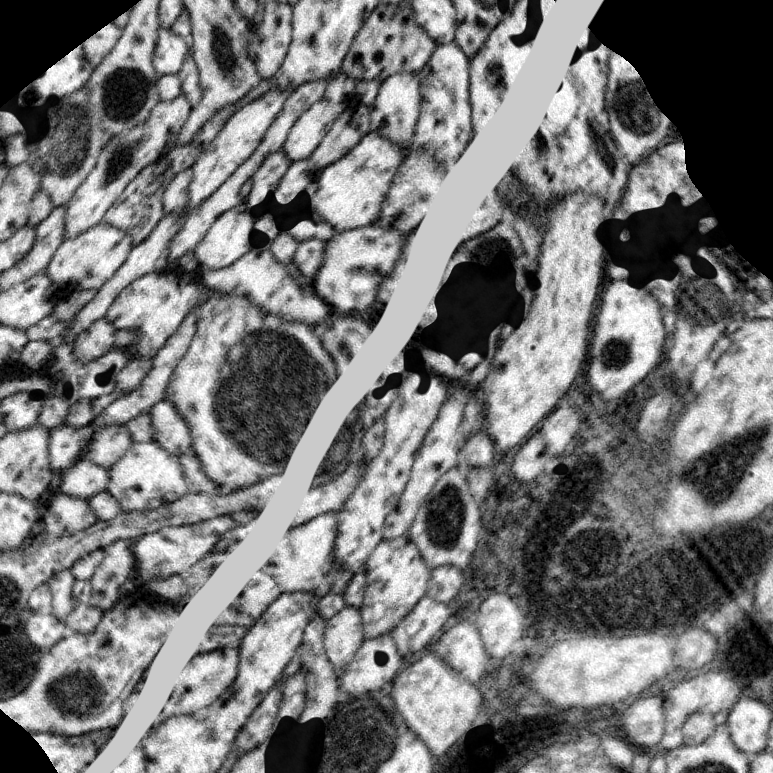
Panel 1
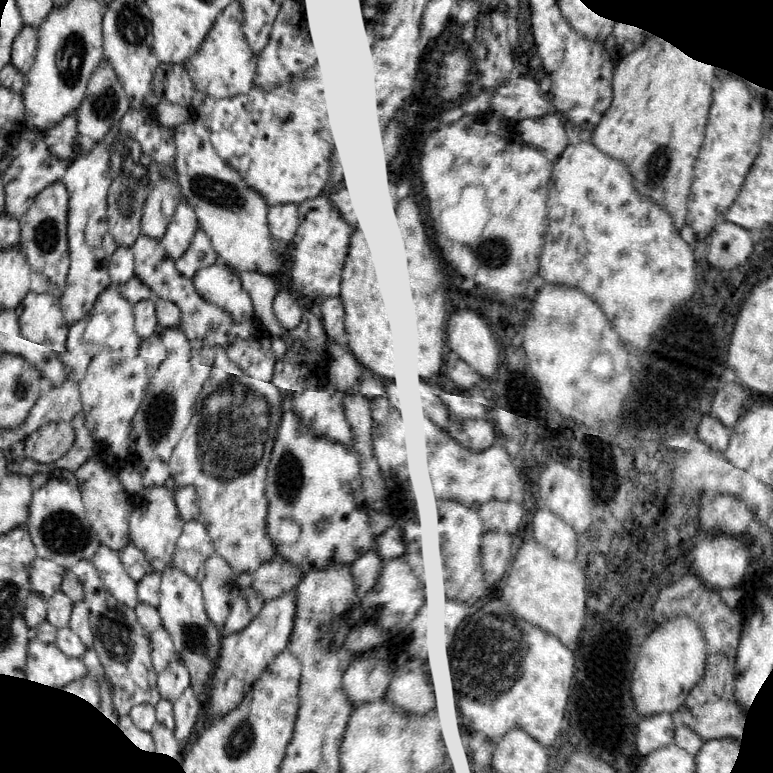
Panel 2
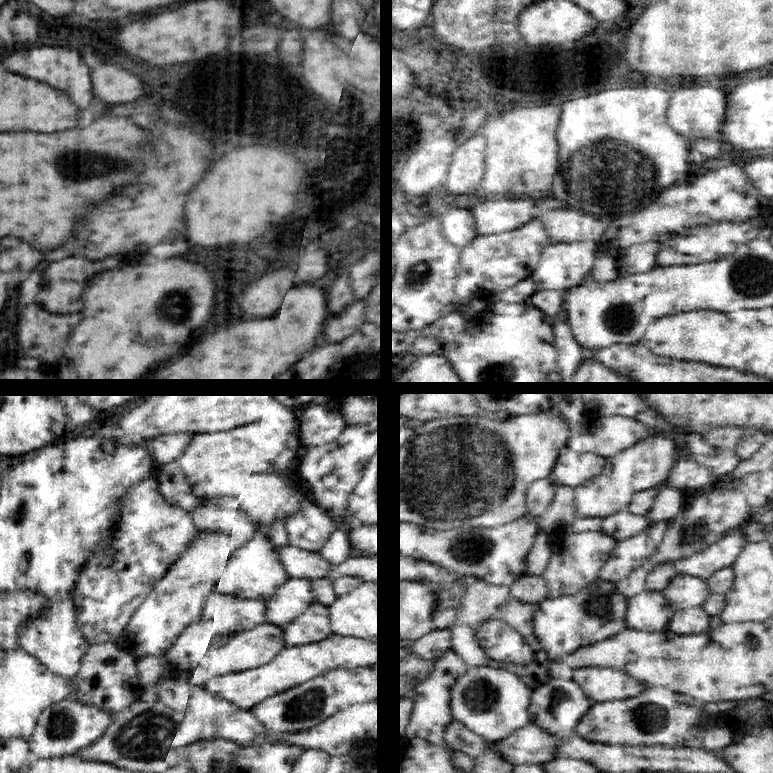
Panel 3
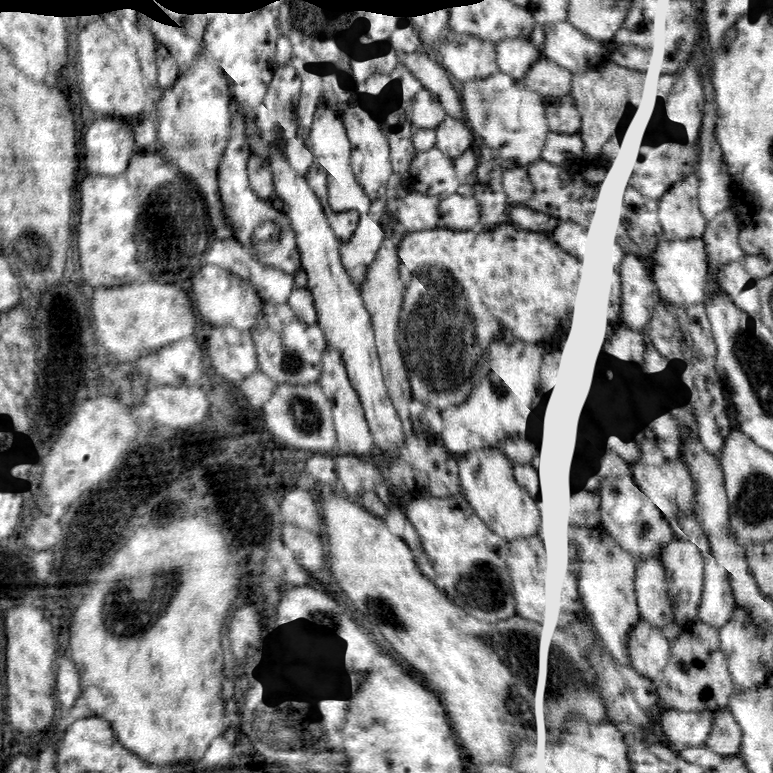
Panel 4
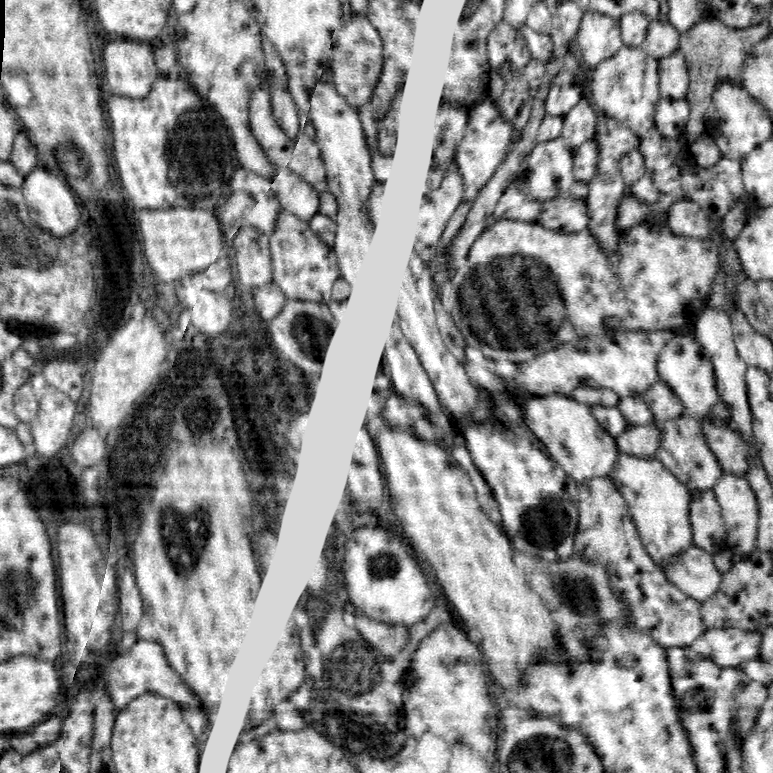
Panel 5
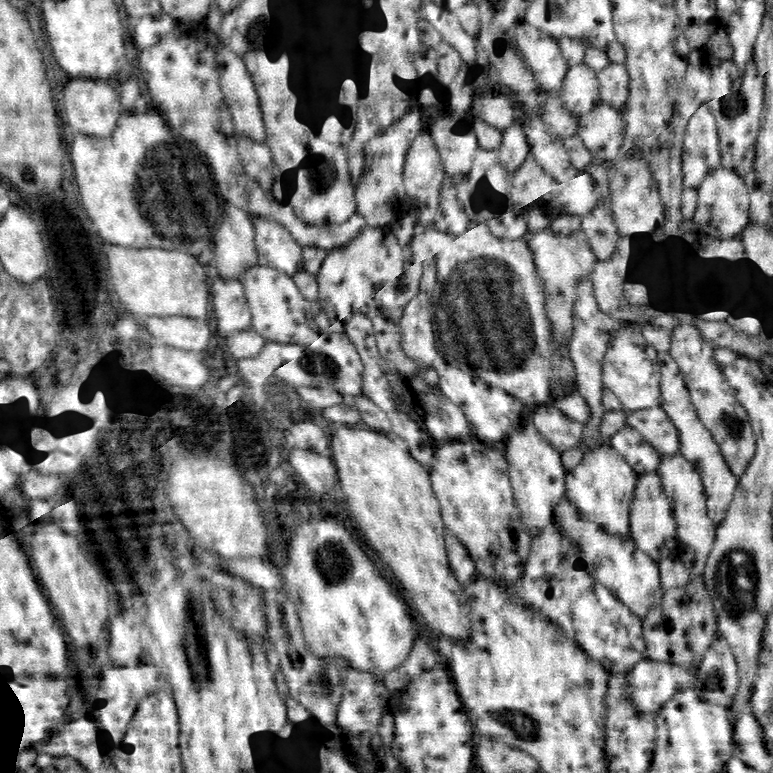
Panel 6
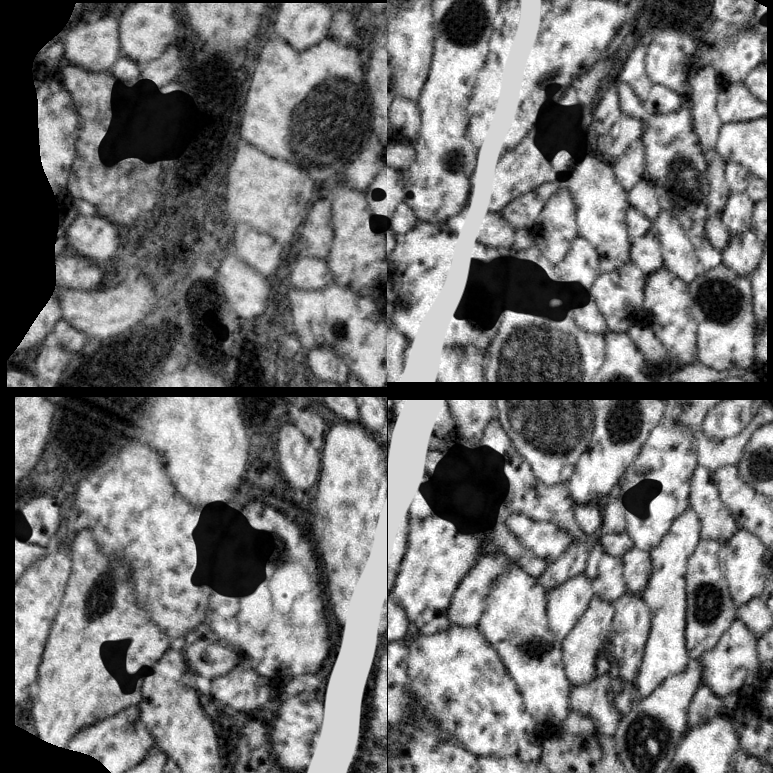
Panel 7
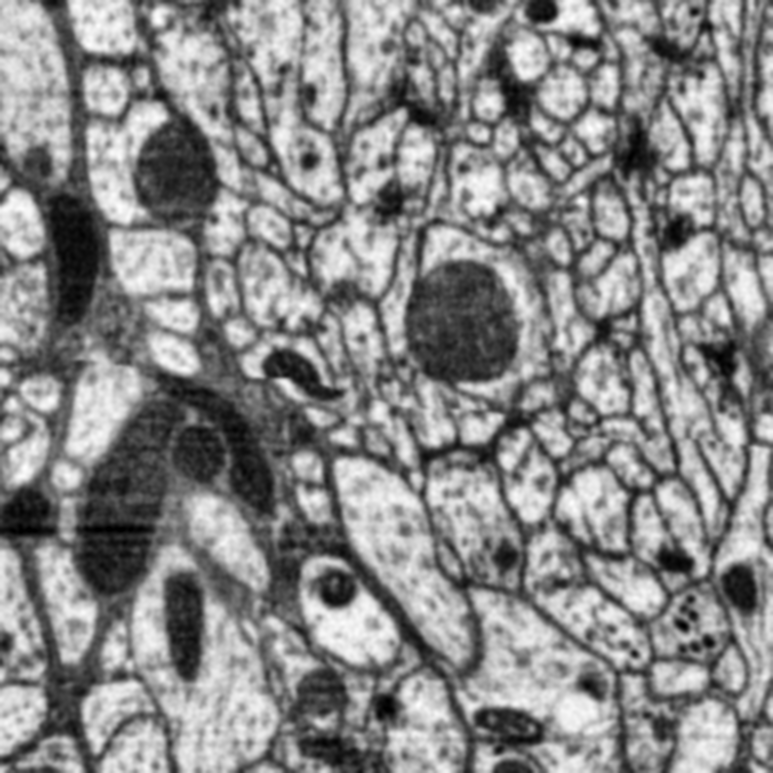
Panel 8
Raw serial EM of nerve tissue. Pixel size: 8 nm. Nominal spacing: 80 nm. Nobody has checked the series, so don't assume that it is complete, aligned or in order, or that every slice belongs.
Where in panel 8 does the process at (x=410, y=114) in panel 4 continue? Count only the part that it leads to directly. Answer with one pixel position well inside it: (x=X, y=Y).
(x=489, y=103)

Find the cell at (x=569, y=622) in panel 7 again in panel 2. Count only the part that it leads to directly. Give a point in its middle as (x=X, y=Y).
(x=181, y=230)

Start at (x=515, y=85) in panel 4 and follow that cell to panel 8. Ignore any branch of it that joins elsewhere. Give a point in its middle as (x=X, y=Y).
(x=564, y=95)

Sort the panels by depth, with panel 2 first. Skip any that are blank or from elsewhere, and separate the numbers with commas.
2, 7, 3, 6, 8, 1, 5, 4

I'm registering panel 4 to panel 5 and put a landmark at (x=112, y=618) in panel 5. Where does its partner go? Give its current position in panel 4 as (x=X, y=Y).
(x=46, y=702)

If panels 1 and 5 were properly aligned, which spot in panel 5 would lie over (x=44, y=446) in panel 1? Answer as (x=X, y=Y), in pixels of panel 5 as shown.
(x=626, y=118)

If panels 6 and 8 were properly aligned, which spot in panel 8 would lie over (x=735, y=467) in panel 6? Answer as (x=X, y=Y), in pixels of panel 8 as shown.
(x=727, y=487)

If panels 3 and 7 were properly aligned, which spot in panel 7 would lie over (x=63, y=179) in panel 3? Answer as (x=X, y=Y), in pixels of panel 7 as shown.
(x=115, y=603)

